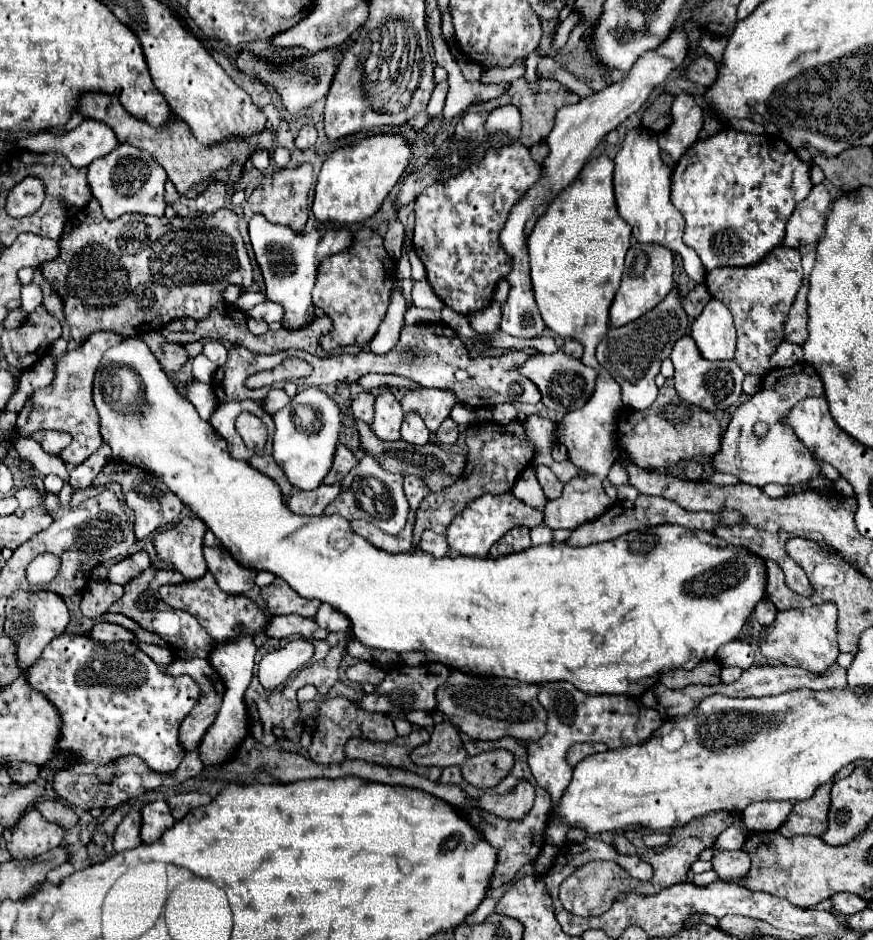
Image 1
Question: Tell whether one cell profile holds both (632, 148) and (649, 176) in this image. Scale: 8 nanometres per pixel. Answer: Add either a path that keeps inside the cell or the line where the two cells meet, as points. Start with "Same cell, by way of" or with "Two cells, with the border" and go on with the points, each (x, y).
Same cell, by way of (639, 168)

